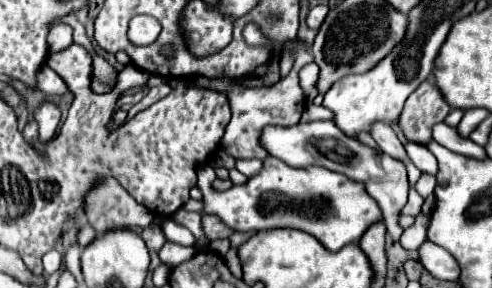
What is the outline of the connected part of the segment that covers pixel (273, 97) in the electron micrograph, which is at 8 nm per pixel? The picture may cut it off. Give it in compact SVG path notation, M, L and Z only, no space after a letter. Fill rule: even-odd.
M301 45L301 49L297 49L293 69L279 83L275 83L271 87L253 87L253 89L239 89L237 87L237 89L231 89L229 101L233 105L231 107L233 117L231 117L231 121L225 129L225 135L221 139L221 149L225 153L229 153L235 159L251 159L251 157L265 159L267 153L259 147L261 129L265 125L295 125L295 123L299 123L299 117L305 109L305 105L303 105L305 95L303 95L303 89L299 85L299 71L303 65L307 65L311 61L313 61L313 55L307 53L307 49L303 49L303 45Z

